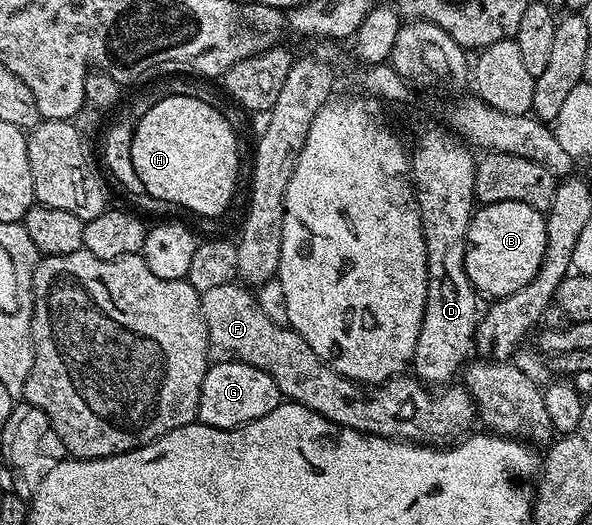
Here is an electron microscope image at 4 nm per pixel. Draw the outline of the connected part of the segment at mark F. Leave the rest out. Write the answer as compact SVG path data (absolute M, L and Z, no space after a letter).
M235 281L201 292L202 316L208 333L211 360L219 363L243 363L252 365L256 369L264 369L264 373L272 376L280 393L289 402L304 405L320 413L325 419L331 419L339 427L363 431L365 435L379 435L385 439L400 439L431 447L446 447L457 444L463 436L475 430L478 409L474 406L474 399L465 386L446 385L435 390L438 392L433 395L430 392L433 390L421 379L403 373L387 379L385 383L371 386L367 390L363 384L336 373L336 369L332 369L330 364L324 362L314 352L312 345L308 345L308 341L304 341L304 337L300 337L300 333L296 333L293 327L271 321L265 315L264 309L260 309L257 298L251 292L249 295L245 290L249 291L241 282Z

